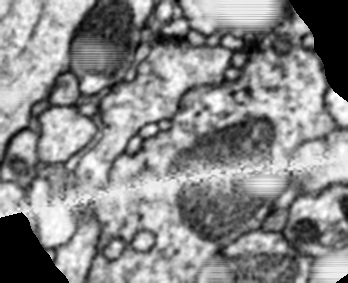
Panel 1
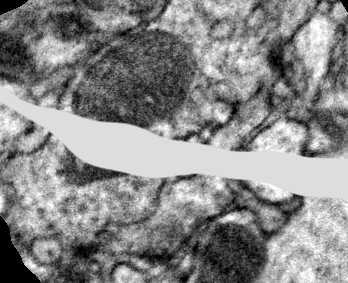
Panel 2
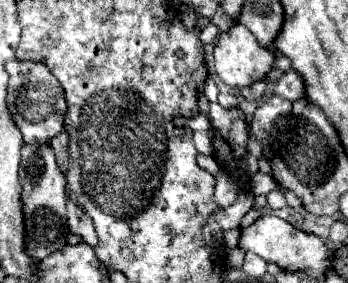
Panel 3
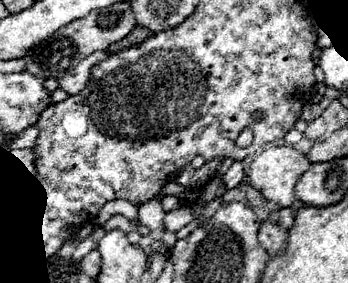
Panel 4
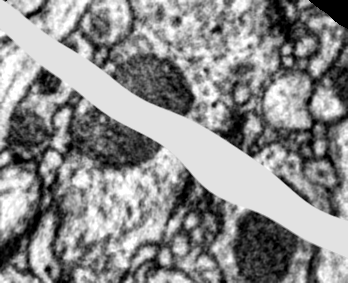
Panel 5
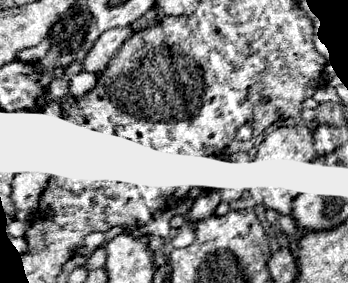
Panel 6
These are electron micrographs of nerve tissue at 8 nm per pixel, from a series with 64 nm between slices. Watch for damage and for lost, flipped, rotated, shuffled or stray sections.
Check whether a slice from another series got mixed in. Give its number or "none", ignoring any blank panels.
none

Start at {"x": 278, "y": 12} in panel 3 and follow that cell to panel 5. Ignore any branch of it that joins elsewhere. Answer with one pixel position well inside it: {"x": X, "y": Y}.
{"x": 339, "y": 90}

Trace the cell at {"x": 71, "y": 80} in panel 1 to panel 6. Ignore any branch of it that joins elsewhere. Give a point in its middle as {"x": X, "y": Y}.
{"x": 281, "y": 268}

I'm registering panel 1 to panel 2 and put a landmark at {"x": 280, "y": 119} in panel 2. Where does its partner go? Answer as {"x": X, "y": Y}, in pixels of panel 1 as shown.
{"x": 62, "y": 164}

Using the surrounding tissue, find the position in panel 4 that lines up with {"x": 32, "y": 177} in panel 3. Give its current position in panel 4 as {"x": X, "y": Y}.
{"x": 90, "y": 22}

